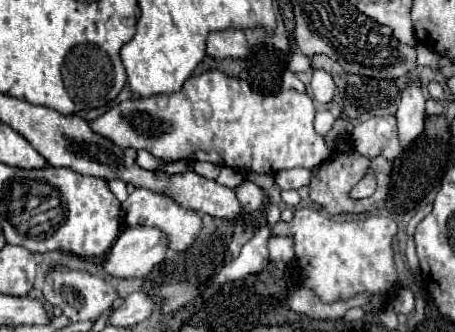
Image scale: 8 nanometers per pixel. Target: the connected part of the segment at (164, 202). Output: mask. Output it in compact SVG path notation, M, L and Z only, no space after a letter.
M136 189L124 203L122 203L122 213L124 213L124 221L130 227L136 225L146 225L146 227L156 227L160 231L164 231L168 235L170 241L178 241L178 245L168 245L168 251L176 251L182 253L186 249L190 249L190 245L194 243L194 239L198 237L198 233L202 231L202 219L198 217L196 211L184 209L178 203L174 203L170 197L160 195L160 193L152 193L150 189Z

